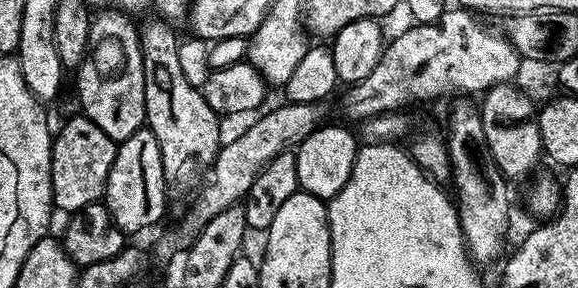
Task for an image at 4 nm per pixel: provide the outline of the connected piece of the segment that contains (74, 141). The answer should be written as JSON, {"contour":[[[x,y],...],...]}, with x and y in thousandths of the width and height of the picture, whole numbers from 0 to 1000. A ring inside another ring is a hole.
{"contour":[[[131,399],[111,427],[93,465],[88,497],[88,691],[97,729],[111,726],[128,747],[149,712],[166,708],[185,667],[185,611],[196,580],[202,497],[168,441],[152,406]]]}

